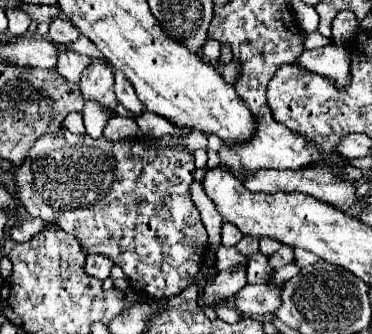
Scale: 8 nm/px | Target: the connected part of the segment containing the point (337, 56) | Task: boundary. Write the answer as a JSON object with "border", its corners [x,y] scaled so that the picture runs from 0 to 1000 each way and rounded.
{"border":[[[882,129],[839,153],[812,153],[812,165],[796,177],[796,195],[806,207],[887,231],[909,249],[909,260],[930,260],[941,249],[935,189],[941,189],[941,165],[930,141],[898,129]]]}

